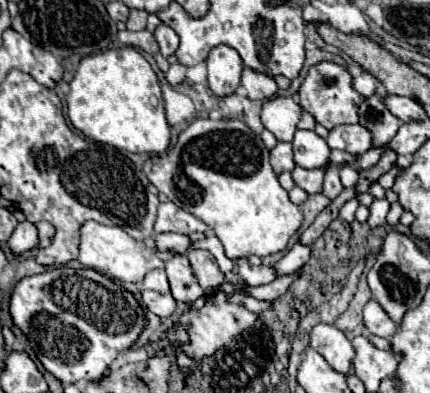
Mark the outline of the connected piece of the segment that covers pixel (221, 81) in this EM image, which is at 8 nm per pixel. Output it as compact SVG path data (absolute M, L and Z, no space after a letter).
M218 45L210 51L208 59L208 85L214 95L226 97L232 95L240 85L242 75L242 59L238 51L228 45Z

